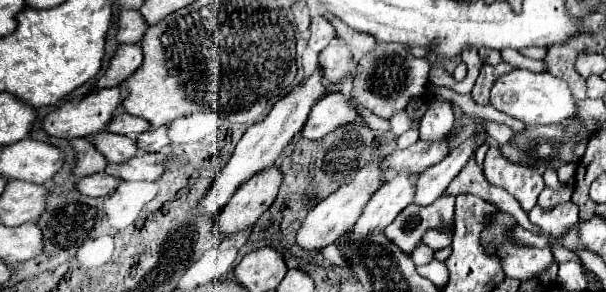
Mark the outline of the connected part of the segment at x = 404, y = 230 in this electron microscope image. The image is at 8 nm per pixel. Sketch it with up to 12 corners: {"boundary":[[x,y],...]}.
{"boundary":[[455,197],[410,203],[384,233],[406,253],[428,227],[454,221]]}

